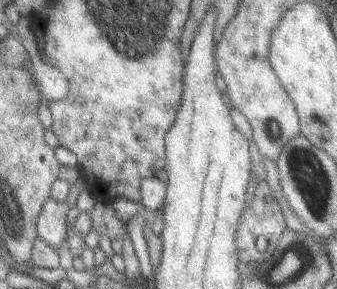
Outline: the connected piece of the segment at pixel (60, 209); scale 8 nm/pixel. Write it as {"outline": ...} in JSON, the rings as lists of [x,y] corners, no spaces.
{"outline":[[[71,197],[65,202],[55,202],[47,199],[35,223],[36,237],[47,243],[51,249],[59,251],[63,239],[66,239],[70,227],[67,226],[66,216],[71,207]]]}

